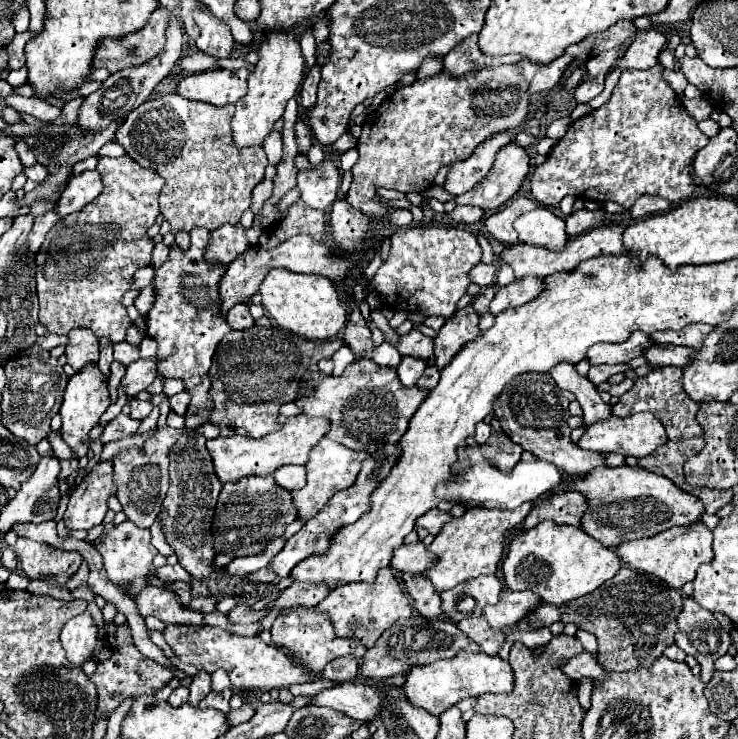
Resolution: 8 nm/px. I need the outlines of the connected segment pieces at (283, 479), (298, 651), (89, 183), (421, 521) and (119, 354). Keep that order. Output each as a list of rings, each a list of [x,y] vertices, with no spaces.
[[[282,466],[274,472],[274,480],[284,490],[298,490],[306,484],[306,470],[304,466]]]
[[[292,608],[288,614],[276,616],[270,632],[272,632],[272,642],[278,648],[290,652],[294,660],[300,666],[306,666],[306,670],[310,670],[312,674],[320,674],[328,662],[340,656],[350,654],[356,660],[360,660],[366,654],[366,646],[362,646],[358,640],[346,640],[336,636],[334,628],[330,626],[330,620],[324,614],[316,614],[314,608]]]
[[[96,170],[72,176],[68,182],[68,188],[64,190],[62,198],[56,204],[56,212],[60,216],[78,212],[86,204],[90,204],[100,192],[102,192],[102,182],[100,182],[100,174]]]
[[[434,508],[434,510],[428,510],[422,518],[418,518],[418,526],[422,526],[422,528],[426,528],[430,534],[440,534],[442,532],[442,526],[446,524],[446,522],[450,522],[452,520],[452,514],[448,514],[448,512],[442,512],[442,510],[438,510],[438,508]]]
[[[128,342],[114,344],[114,360],[118,360],[118,362],[122,362],[122,364],[128,366],[130,362],[134,362],[138,358],[140,358],[140,348],[138,346],[132,346]]]

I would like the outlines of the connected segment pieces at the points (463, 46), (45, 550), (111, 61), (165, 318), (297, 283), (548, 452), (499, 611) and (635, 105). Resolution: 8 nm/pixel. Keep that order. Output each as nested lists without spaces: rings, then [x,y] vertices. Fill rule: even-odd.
[[[472,34],[464,42],[460,42],[450,54],[444,58],[442,72],[458,78],[466,76],[470,72],[490,68],[490,66],[502,66],[502,64],[514,64],[522,60],[522,56],[486,56],[478,48],[478,34]]]
[[[18,538],[14,552],[30,580],[40,574],[52,574],[58,578],[58,582],[66,582],[66,578],[82,564],[82,556],[78,552],[60,550],[30,538]]]
[[[156,8],[148,20],[148,24],[124,36],[122,40],[104,40],[94,56],[94,68],[108,68],[112,74],[144,64],[146,60],[154,58],[164,48],[164,30],[166,30],[166,12],[162,8]]]
[[[194,228],[190,232],[190,248],[186,252],[176,242],[170,246],[168,260],[154,272],[154,306],[146,314],[146,334],[158,344],[158,372],[164,378],[182,378],[186,382],[186,390],[192,394],[186,412],[186,430],[202,426],[208,418],[210,362],[218,342],[230,332],[222,310],[218,310],[218,280],[222,280],[226,266],[218,266],[218,262],[208,264],[204,260],[208,244],[210,230]]]
[[[284,268],[268,272],[260,286],[262,306],[270,312],[274,322],[306,340],[326,340],[338,334],[348,318],[346,304],[338,298],[330,278],[320,274],[294,274]]]
[[[520,374],[494,402],[494,416],[500,420],[502,430],[510,436],[512,442],[520,444],[524,450],[532,452],[540,460],[556,464],[562,472],[584,478],[590,470],[598,466],[606,466],[606,458],[602,454],[594,454],[592,450],[578,448],[570,438],[570,428],[566,424],[568,400],[562,396],[558,384],[550,378],[550,374]],[[548,426],[548,428],[546,428]]]
[[[502,590],[500,602],[494,606],[486,606],[484,616],[490,622],[492,628],[508,626],[518,622],[524,614],[534,610],[542,600],[538,594],[526,590],[526,592],[512,592],[512,590]]]
[[[660,62],[650,70],[622,70],[610,100],[598,110],[592,110],[590,114],[570,124],[568,132],[546,156],[546,162],[540,164],[530,178],[532,196],[540,204],[558,206],[566,194],[572,194],[578,198],[596,200],[600,204],[612,200],[624,210],[630,210],[630,206],[634,206],[634,202],[644,194],[660,196],[676,204],[694,192],[696,184],[692,174],[692,160],[710,138],[704,136],[696,120],[688,116],[672,86],[662,78],[662,72],[664,66]]]

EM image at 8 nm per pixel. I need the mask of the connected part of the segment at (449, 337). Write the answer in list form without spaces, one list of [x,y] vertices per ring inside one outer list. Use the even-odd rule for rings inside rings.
[[[468,304],[464,308],[458,308],[438,330],[438,336],[434,338],[434,354],[436,354],[436,368],[442,370],[454,354],[460,350],[462,344],[474,340],[480,336],[478,330],[478,316],[474,308]]]

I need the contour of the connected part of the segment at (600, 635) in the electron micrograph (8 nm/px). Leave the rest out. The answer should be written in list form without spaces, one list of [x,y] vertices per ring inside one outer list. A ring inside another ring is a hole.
[[[622,566],[610,582],[604,582],[598,590],[574,600],[574,606],[568,608],[568,612],[562,616],[562,622],[566,624],[572,620],[578,628],[584,628],[592,632],[598,640],[598,660],[606,670],[612,672],[626,672],[634,668],[650,668],[656,658],[662,656],[662,652],[674,644],[674,636],[678,634],[678,614],[682,612],[682,594],[680,590],[674,590],[666,586],[662,580],[648,576],[648,574],[638,574]]]

